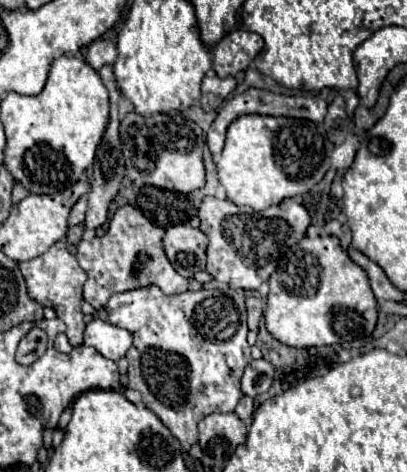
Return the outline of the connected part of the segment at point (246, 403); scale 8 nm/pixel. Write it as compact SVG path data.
M243 397L235 409L235 413L239 415L239 419L245 423L245 425L251 425L251 419L253 419L253 399L251 397Z

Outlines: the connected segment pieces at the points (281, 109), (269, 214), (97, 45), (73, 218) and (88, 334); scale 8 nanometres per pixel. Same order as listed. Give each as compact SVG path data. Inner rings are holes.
M247 89L235 97L231 97L225 103L225 109L221 107L217 119L213 121L211 129L207 131L207 145L209 151L213 153L213 157L217 157L223 151L225 145L225 133L229 123L233 123L233 119L241 117L241 115L289 115L293 119L309 119L313 123L323 123L327 113L327 101L321 97L305 97L305 95L281 95L281 93L273 93L273 91L265 91L265 89Z
M207 197L199 207L199 217L201 231L209 237L207 271L213 275L213 279L245 291L259 289L261 283L265 283L275 271L281 253L299 243L311 225L307 209L293 199L285 199L265 211L255 211L251 207L233 205L231 201Z
M97 39L89 45L87 63L93 69L101 69L103 65L111 65L117 59L117 47L109 39Z
M81 197L81 199L75 203L75 207L71 209L69 225L79 225L79 223L83 223L83 219L85 219L85 207L87 207L87 199Z
M95 317L85 327L85 345L95 347L103 357L111 361L119 361L121 357L125 357L131 343L133 343L133 337L129 335L129 331L117 325L111 325L109 321L103 321L99 317Z

